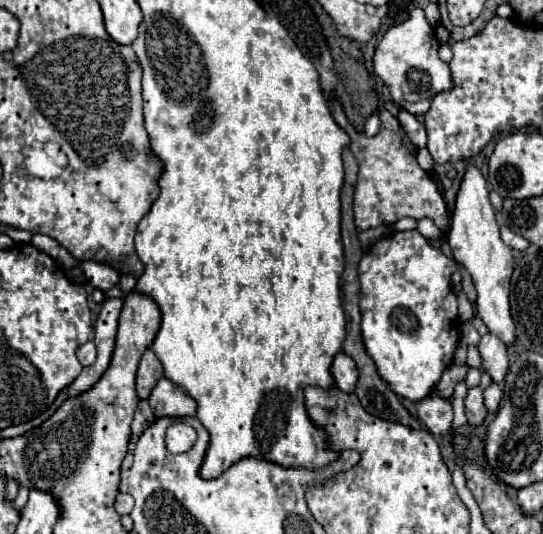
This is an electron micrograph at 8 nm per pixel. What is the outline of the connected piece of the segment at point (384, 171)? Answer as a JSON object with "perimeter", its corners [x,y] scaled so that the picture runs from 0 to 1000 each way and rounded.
{"perimeter":[[[611,185],[611,219],[641,249],[648,287],[667,287],[667,294],[656,294],[663,320],[659,320],[659,343],[652,365],[652,406],[656,406],[656,425],[663,433],[696,421],[722,421],[740,406],[762,406],[762,410],[792,406],[814,433],[825,429],[821,380],[807,361],[803,343],[788,331],[781,316],[773,316],[766,301],[770,279],[755,268],[755,260],[748,257],[744,242],[737,238],[733,223],[722,212],[715,208],[703,212],[700,219],[703,242],[689,257],[667,253],[667,279],[659,279],[659,245],[641,230],[619,185]]]}

